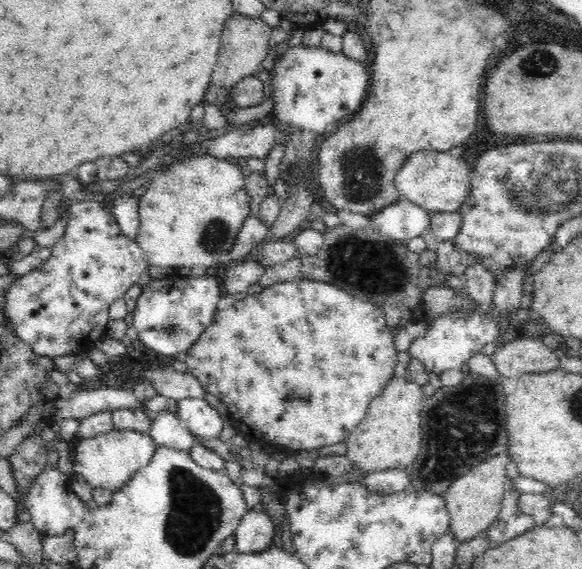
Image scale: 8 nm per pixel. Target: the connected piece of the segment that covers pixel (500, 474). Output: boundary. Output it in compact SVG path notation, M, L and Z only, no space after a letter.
M503 453L481 461L462 477L457 477L445 491L444 498L451 517L450 532L456 544L486 531L496 521L507 487L507 465L510 461L511 458L508 459Z

